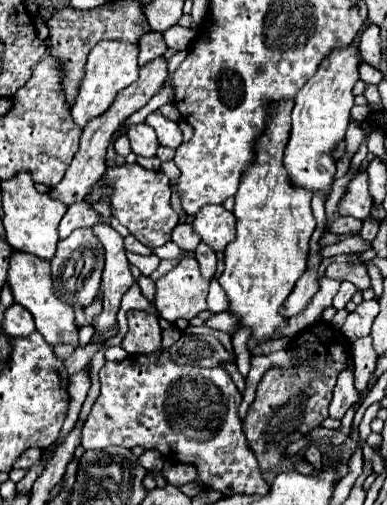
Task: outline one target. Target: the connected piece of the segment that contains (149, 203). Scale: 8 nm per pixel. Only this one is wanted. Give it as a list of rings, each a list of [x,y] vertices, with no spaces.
[[[124,164],[118,168],[108,168],[104,176],[88,190],[86,202],[94,204],[102,200],[102,186],[112,188],[110,194],[110,210],[112,216],[124,224],[130,234],[148,248],[158,248],[170,240],[172,228],[178,224],[178,214],[170,206],[170,186],[168,178],[162,172],[146,170],[140,164]]]

